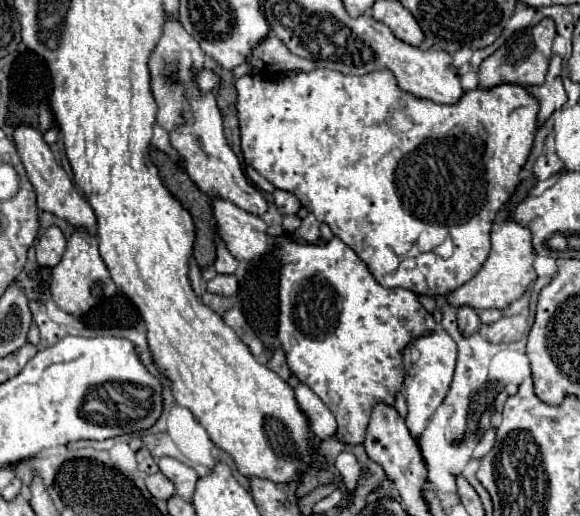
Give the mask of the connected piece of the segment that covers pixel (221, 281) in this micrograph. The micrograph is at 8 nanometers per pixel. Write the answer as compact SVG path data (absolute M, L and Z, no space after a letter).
M217 274L213 280L207 282L207 290L221 296L231 296L239 288L239 282L233 274Z

